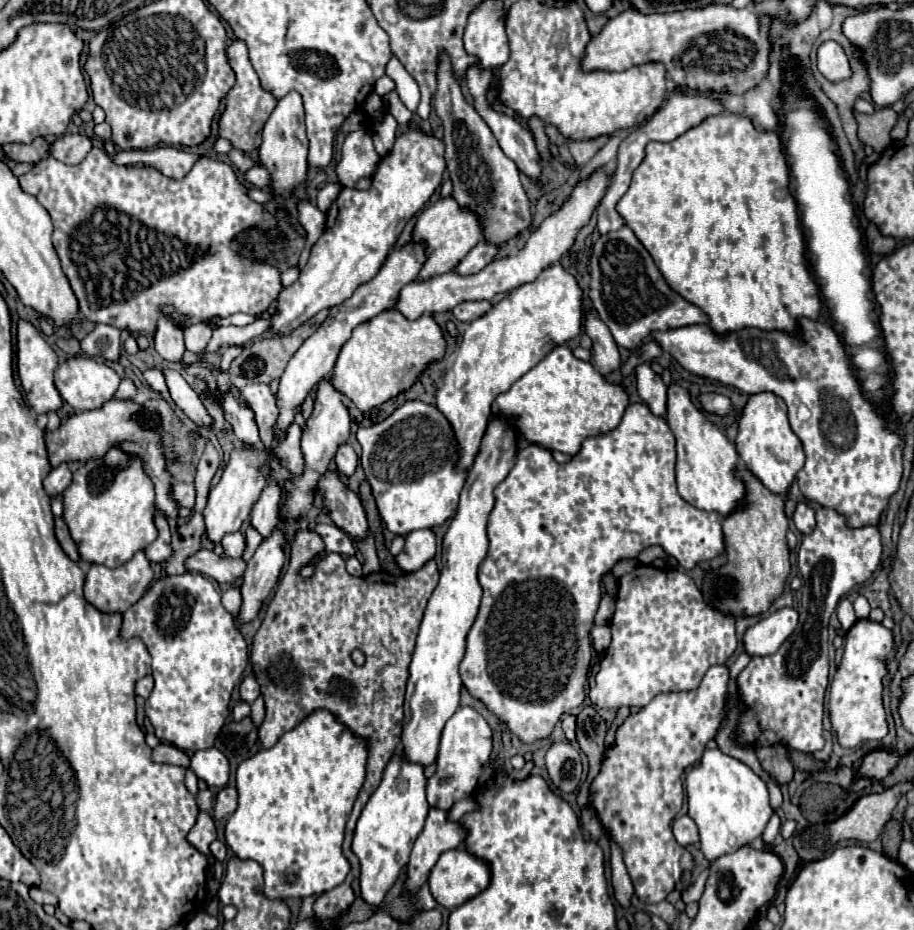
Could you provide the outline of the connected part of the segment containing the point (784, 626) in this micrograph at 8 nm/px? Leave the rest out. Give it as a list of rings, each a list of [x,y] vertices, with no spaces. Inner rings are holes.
[[[785,607],[769,615],[767,619],[759,621],[751,629],[747,629],[743,643],[745,651],[755,657],[755,655],[771,655],[779,649],[779,645],[795,631],[799,621],[799,613],[793,607]]]

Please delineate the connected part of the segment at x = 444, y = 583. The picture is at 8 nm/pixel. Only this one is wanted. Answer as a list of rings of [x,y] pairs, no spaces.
[[[491,417],[481,449],[469,471],[465,487],[461,491],[461,501],[457,515],[453,517],[445,537],[443,537],[443,569],[439,583],[429,597],[425,617],[417,635],[417,647],[409,667],[409,683],[405,695],[405,727],[403,727],[403,751],[407,759],[415,763],[429,765],[437,757],[439,737],[447,719],[459,707],[459,663],[465,655],[465,637],[477,617],[481,603],[481,585],[477,581],[479,563],[487,555],[487,517],[493,509],[493,491],[509,475],[515,465],[517,445],[515,429],[503,419]]]

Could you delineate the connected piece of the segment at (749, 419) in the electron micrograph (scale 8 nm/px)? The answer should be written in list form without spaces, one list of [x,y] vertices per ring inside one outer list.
[[[767,393],[749,397],[743,415],[739,419],[739,433],[735,439],[735,447],[747,471],[751,471],[775,495],[789,493],[799,469],[805,463],[801,441],[791,431],[791,425],[787,421],[785,403],[779,397]]]

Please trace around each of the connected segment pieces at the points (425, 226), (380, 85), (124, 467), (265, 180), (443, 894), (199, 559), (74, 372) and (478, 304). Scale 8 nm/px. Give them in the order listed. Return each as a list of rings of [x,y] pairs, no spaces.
[[[453,195],[439,199],[435,205],[427,207],[415,223],[413,241],[425,241],[427,243],[427,261],[419,273],[419,279],[429,279],[447,271],[453,271],[459,261],[479,243],[483,241],[483,225],[479,221],[479,215],[471,211],[469,207],[461,207]]]
[[[383,75],[377,83],[375,83],[375,89],[373,89],[379,97],[383,97],[383,95],[387,95],[387,93],[391,93],[391,91],[395,91],[395,83],[393,83],[393,79],[391,77],[387,77],[387,75]]]
[[[111,447],[103,457],[83,463],[75,473],[73,481],[63,491],[65,513],[63,519],[71,531],[71,537],[79,543],[81,559],[91,563],[103,563],[105,567],[119,567],[131,559],[137,551],[145,549],[157,539],[155,527],[155,487],[151,477],[143,469],[141,457],[129,455],[119,447]]]
[[[261,165],[251,167],[251,169],[245,173],[245,177],[247,177],[247,181],[249,181],[251,185],[255,185],[255,187],[259,187],[259,189],[267,189],[269,183],[271,183],[269,171],[267,171],[265,167],[261,167]]]
[[[449,849],[445,851],[439,861],[435,863],[435,867],[431,869],[431,875],[429,875],[429,887],[431,887],[431,893],[435,897],[435,901],[439,905],[443,905],[445,909],[453,911],[457,909],[459,905],[463,905],[465,901],[473,899],[475,895],[479,895],[481,891],[487,889],[491,881],[491,869],[489,869],[489,863],[475,857],[473,853],[469,853],[467,849]]]
[[[207,549],[197,551],[193,557],[187,559],[185,565],[189,571],[213,577],[217,583],[225,583],[225,585],[237,585],[237,581],[243,579],[243,573],[247,567],[243,557],[239,559],[231,559],[225,555],[219,557],[217,553]]]
[[[77,355],[67,359],[63,365],[57,367],[55,371],[55,387],[61,393],[61,397],[75,409],[75,411],[89,411],[89,409],[99,409],[103,403],[107,403],[117,387],[119,387],[119,375],[105,363],[89,359],[85,355]]]
[[[465,301],[453,309],[453,317],[461,323],[471,323],[471,321],[483,317],[489,309],[491,309],[489,301]]]

